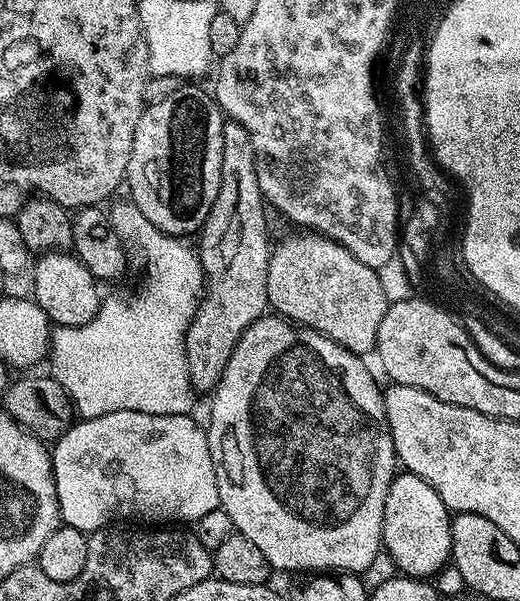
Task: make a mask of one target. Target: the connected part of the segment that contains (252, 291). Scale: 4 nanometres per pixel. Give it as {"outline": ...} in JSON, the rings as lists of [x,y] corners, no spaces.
{"outline":[[[226,119],[223,126],[223,166],[219,178],[219,194],[215,194],[215,202],[211,206],[211,214],[207,214],[205,224],[200,230],[201,269],[205,275],[205,290],[193,315],[191,326],[185,335],[185,357],[187,358],[187,374],[189,387],[194,393],[212,393],[223,378],[223,370],[227,370],[227,362],[231,362],[231,354],[243,338],[247,326],[251,326],[260,316],[266,315],[269,308],[267,298],[267,266],[271,251],[271,239],[265,229],[265,212],[267,205],[259,190],[257,177],[257,159],[251,146],[251,136],[239,122]]]}

